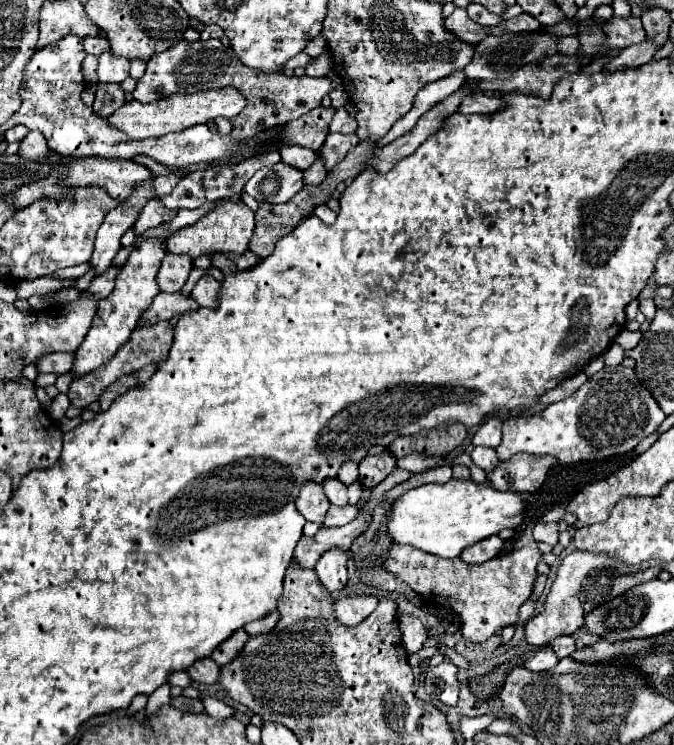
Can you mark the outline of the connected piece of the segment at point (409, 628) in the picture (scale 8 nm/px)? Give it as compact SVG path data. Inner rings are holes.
M403 614L399 618L399 628L401 628L401 634L403 634L407 654L419 652L423 642L427 640L427 628L411 614Z

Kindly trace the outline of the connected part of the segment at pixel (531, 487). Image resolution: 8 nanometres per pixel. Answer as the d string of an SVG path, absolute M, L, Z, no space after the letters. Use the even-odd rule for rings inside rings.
M515 454L507 462L499 462L499 466L487 474L487 480L497 486L497 490L511 492L537 492L549 470L559 468L557 458L535 458L529 454Z

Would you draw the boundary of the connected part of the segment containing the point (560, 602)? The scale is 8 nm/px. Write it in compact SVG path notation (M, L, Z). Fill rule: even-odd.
M573 550L571 554L567 554L561 560L561 566L557 570L557 578L551 586L551 594L547 596L547 604L545 610L541 614L537 614L535 618L531 618L525 626L525 640L527 644L541 648L541 646L549 646L555 638L559 636L571 636L575 630L579 630L583 626L583 606L579 602L579 590L583 580L597 568L603 566L603 558L609 558L607 554L599 554L599 552L585 552L585 550Z

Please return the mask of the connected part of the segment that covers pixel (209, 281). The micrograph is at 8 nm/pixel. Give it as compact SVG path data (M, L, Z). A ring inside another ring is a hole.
M207 274L207 276L203 276L203 278L195 284L195 288L193 288L193 292L191 292L191 298L197 300L199 306L215 308L215 306L217 306L219 286L221 286L221 284L219 284L211 274Z

